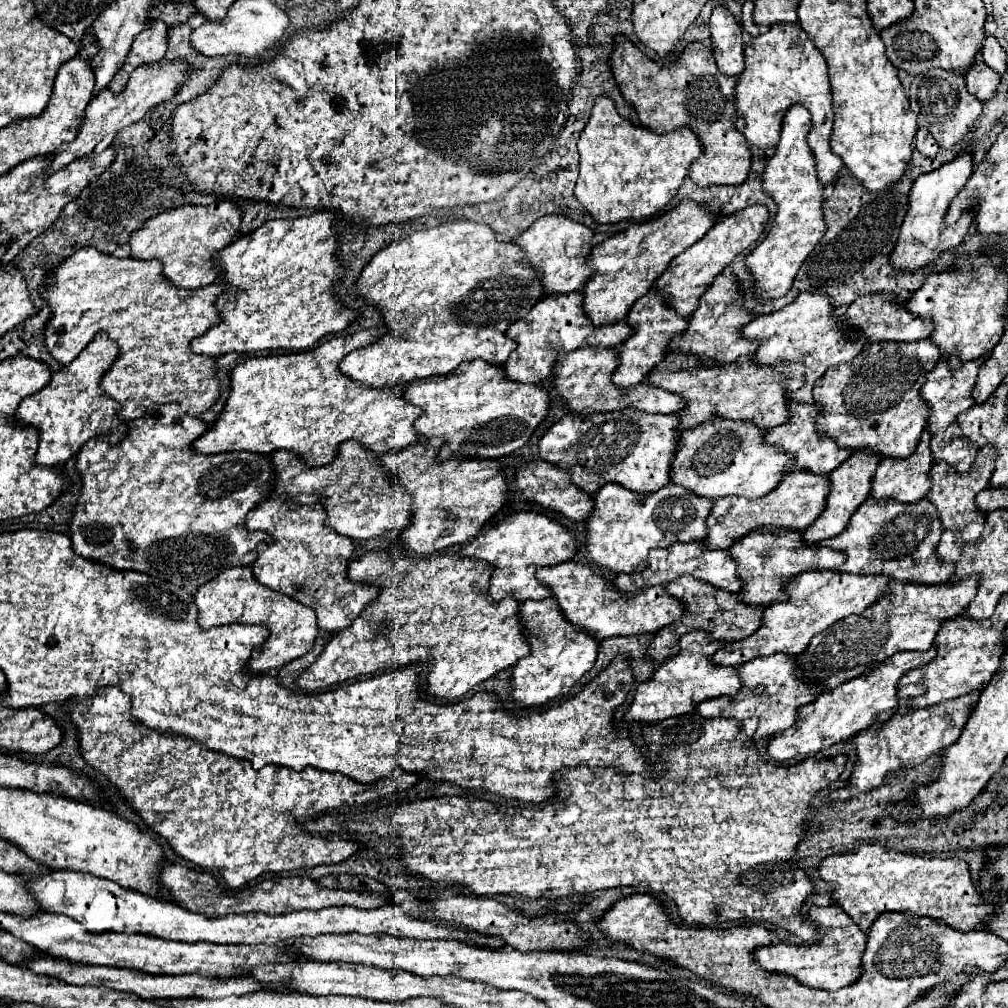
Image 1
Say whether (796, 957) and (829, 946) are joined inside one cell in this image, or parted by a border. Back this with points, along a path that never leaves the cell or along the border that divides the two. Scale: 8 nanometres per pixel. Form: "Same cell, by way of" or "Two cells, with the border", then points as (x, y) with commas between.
Same cell, by way of (809, 963)

